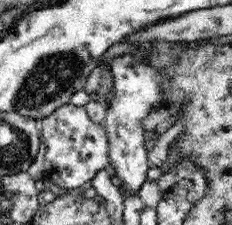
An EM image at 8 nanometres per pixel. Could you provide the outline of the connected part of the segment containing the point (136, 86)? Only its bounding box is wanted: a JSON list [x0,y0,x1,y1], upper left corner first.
[101,54,160,201]

